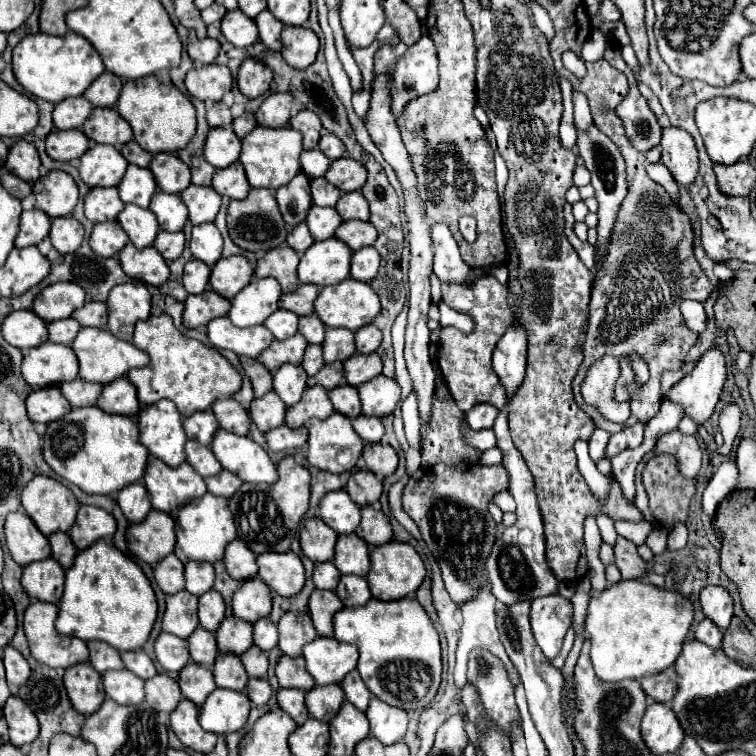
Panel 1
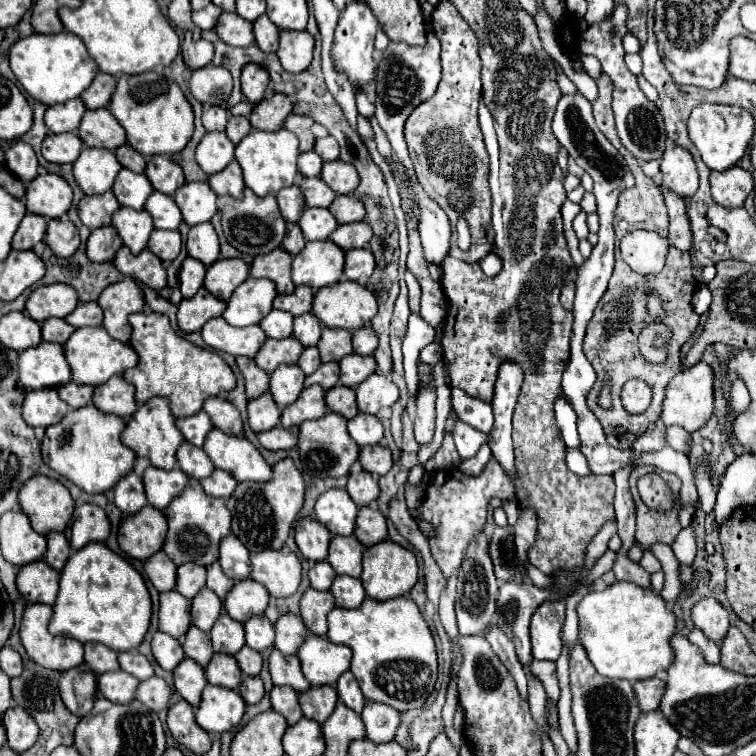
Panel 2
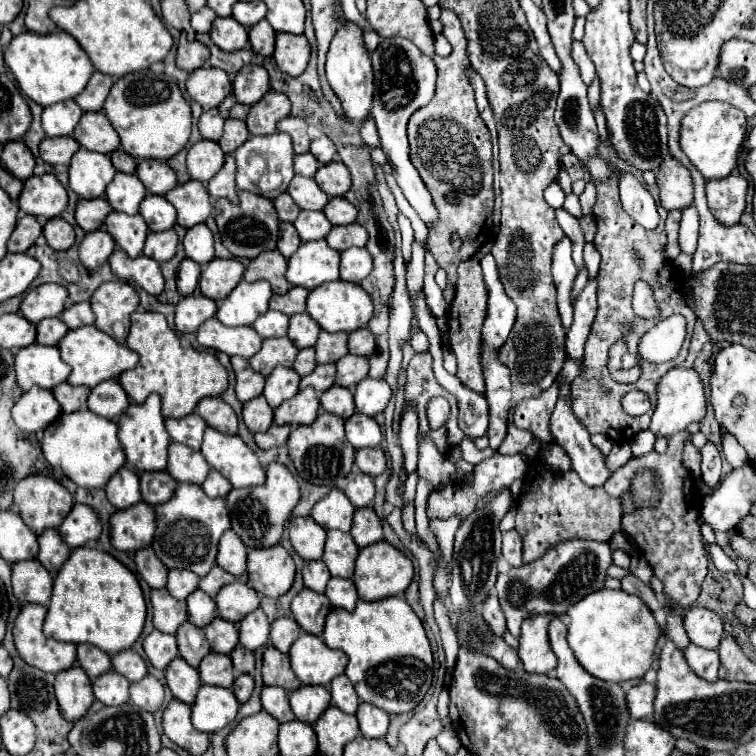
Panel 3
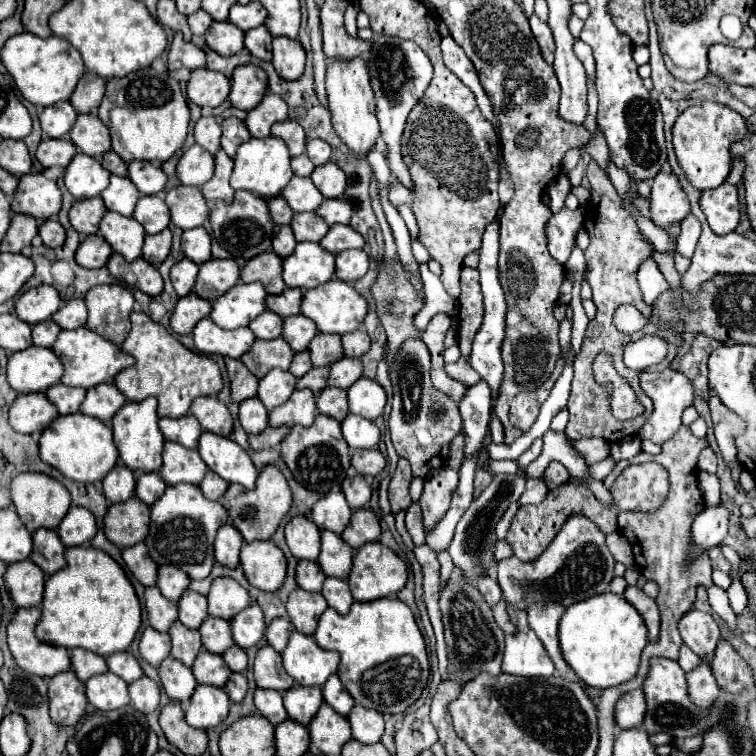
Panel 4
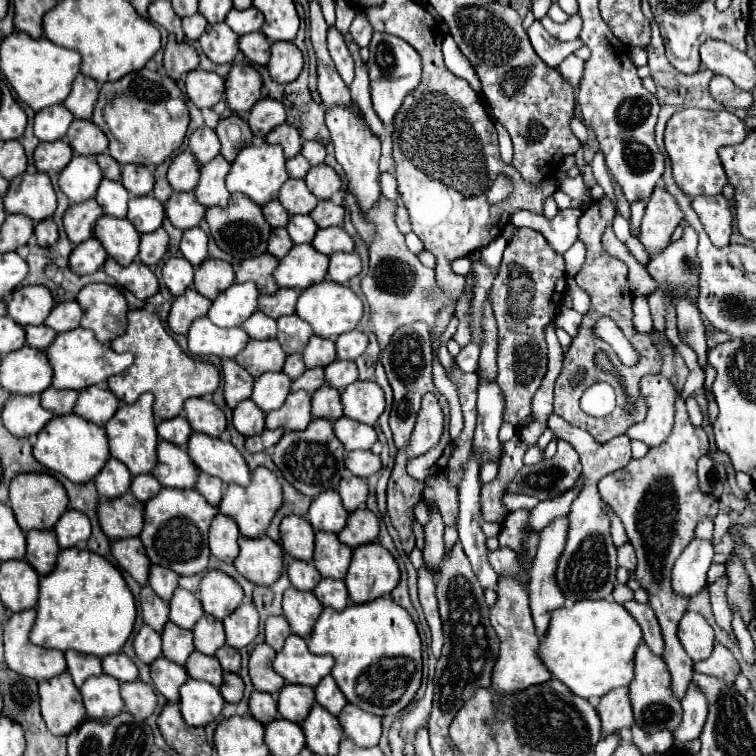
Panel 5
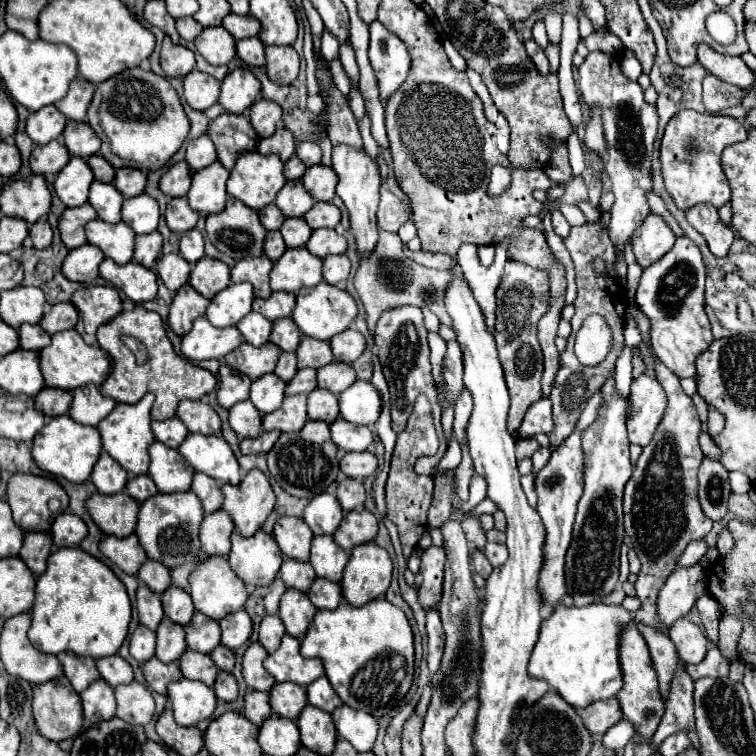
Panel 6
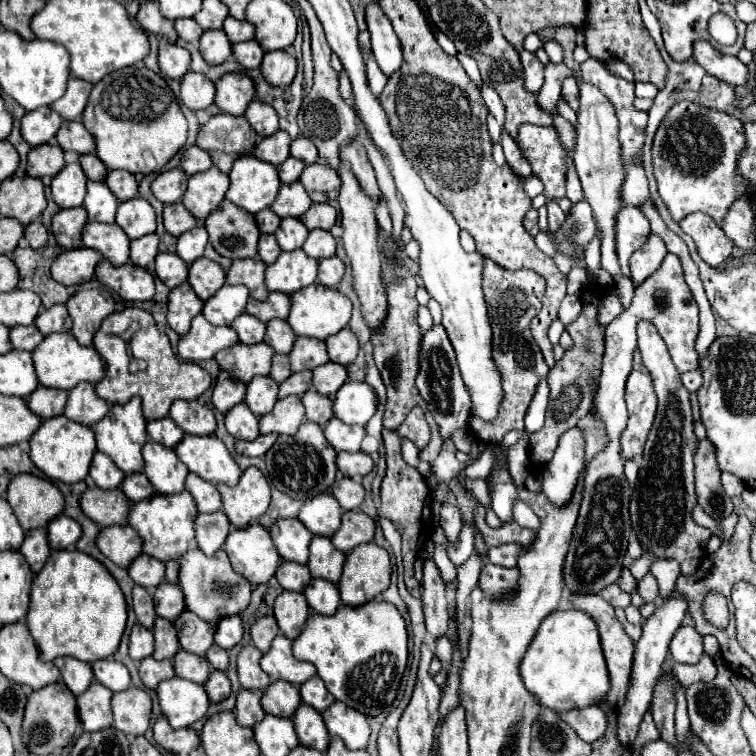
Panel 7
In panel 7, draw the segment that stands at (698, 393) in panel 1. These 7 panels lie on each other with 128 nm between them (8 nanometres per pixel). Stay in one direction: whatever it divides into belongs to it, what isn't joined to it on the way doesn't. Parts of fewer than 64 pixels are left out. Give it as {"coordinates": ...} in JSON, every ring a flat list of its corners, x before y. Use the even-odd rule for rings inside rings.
{"coordinates":[[630,372,626,382,628,424,620,436,622,460,640,458,656,414,656,394,646,372]]}

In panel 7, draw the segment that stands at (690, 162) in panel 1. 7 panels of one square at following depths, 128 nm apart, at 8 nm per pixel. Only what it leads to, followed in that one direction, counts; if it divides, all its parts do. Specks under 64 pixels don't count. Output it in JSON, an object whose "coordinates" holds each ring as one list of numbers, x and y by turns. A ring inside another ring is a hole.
{"coordinates":[[650,234,646,244,640,250,636,250,630,258,630,278,632,278,632,282,638,286,648,276,652,276,660,268,666,254,668,254,668,250,666,250,664,242,656,234]]}

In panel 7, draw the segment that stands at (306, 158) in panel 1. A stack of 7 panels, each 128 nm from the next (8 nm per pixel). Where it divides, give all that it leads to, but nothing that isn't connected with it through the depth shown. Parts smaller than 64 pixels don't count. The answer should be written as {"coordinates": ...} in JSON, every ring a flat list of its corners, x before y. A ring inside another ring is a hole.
{"coordinates":[[290,156,290,158,280,166,280,180,282,180,284,184,292,184,292,182,296,182,296,180,300,178,302,170,304,170,304,162,300,162,298,158,292,158,292,156]]}

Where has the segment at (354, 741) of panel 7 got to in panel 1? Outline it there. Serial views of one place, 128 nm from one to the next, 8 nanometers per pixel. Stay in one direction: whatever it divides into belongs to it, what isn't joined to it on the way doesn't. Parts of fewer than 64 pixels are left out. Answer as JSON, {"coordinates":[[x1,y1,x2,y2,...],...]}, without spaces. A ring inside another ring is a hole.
{"coordinates":[[378,698,370,700,366,718,370,722,370,734,378,738,382,744,394,744,402,740,406,734,408,714,400,708,380,702]]}

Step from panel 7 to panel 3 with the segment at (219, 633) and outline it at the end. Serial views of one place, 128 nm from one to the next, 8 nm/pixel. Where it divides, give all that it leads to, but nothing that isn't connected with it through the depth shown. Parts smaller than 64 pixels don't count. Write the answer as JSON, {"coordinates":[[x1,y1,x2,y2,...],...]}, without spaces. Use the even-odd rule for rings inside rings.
{"coordinates":[[256,608,248,616,244,616,244,620,240,620,236,626,238,626,238,634,240,634,240,646,244,646,248,650,258,650,258,648,266,646,268,634,270,634,270,622,260,608]]}

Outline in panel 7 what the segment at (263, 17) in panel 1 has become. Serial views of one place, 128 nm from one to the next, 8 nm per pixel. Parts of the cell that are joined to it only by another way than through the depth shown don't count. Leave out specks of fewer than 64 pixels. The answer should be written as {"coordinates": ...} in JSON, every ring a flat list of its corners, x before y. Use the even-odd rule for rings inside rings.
{"coordinates":[[248,40,248,42,232,44,232,54,236,56,236,60,240,62,242,68,252,70,252,68,258,68,262,64,264,50,260,48,260,44,256,44,256,40]]}

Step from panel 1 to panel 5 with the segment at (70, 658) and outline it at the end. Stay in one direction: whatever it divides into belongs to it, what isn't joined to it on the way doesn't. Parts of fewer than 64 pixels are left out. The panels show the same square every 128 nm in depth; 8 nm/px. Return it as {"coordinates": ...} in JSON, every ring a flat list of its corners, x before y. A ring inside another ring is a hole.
{"coordinates":[[24,610,10,616,10,620,4,626,4,658,12,672,42,682,64,672,66,660,64,652,44,650,28,640,34,620,34,610]]}

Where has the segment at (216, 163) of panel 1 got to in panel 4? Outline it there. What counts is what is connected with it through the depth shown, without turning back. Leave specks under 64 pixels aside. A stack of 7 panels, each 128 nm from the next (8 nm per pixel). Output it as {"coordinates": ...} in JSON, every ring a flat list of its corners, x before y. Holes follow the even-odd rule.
{"coordinates":[[194,144,176,164,176,176,184,186,202,186,214,174,214,156]]}

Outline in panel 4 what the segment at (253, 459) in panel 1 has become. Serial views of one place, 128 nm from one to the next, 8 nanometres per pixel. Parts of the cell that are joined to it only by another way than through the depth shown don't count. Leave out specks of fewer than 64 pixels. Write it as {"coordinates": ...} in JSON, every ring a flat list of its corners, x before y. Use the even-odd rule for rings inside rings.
{"coordinates":[[204,430,198,440,198,452,204,464,228,484,242,484,248,490,254,488,258,472,250,456,234,440]]}

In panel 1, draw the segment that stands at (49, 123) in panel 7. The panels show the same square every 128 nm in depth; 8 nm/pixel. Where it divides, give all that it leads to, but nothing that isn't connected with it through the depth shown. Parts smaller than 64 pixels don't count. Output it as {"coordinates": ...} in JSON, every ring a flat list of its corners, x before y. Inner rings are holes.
{"coordinates":[[84,96,66,98,54,106,52,122,58,130,70,130,70,128,82,128,84,120,90,116,92,104]]}

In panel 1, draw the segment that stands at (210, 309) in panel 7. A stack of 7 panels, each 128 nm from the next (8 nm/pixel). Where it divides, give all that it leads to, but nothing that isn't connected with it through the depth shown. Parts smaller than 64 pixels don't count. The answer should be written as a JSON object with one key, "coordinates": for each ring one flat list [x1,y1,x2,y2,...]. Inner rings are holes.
{"coordinates":[[252,278,250,284,246,288,242,288,236,294,236,298,232,300,228,318,238,328,262,324,272,312,278,310,280,294,282,294,280,284,276,280]]}

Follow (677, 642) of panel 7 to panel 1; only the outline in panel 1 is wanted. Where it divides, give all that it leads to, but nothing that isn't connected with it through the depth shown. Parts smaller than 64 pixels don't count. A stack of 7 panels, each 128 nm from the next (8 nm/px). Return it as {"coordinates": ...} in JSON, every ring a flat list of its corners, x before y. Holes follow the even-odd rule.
{"coordinates":[[706,586,700,592,700,608,720,630,726,630,734,616,732,596,720,586]]}

